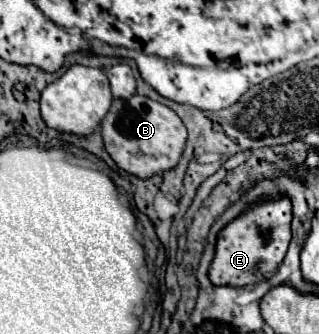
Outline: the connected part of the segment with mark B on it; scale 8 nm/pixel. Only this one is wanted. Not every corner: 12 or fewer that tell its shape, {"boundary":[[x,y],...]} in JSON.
{"boundary":[[128,65],[106,71],[114,97],[102,121],[108,155],[140,179],[174,169],[186,127],[134,95]]}

